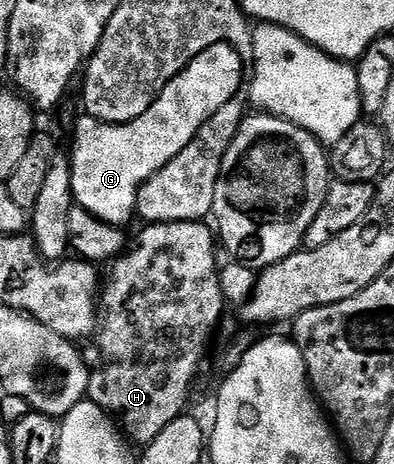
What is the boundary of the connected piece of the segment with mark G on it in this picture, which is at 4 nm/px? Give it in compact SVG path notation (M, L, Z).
M229 43L210 45L210 49L202 49L198 57L194 57L173 79L158 93L154 105L129 123L104 123L95 119L93 115L81 114L76 128L72 131L72 151L70 162L72 164L72 198L75 206L86 209L94 217L107 223L128 225L136 215L136 198L140 186L148 179L153 179L157 173L165 170L169 165L175 164L178 156L185 154L191 143L197 142L196 134L218 109L228 107L232 98L239 93L246 83L246 68L238 49Z

